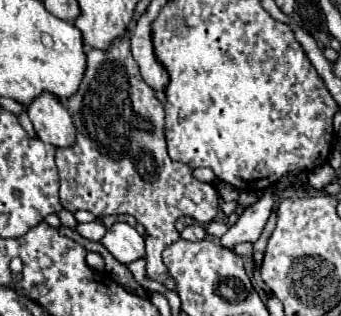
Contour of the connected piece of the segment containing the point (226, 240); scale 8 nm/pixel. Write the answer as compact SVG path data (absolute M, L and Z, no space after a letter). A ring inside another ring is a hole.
M267 189L265 195L243 211L239 221L229 227L229 231L219 239L219 243L227 249L233 249L237 243L255 243L261 236L265 224L273 211L273 191Z

